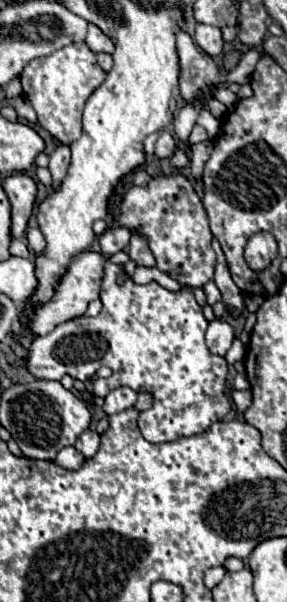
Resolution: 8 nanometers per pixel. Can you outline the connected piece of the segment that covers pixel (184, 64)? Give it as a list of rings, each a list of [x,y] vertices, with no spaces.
[[[186,30],[176,32],[176,50],[180,58],[180,92],[184,102],[208,98],[210,86],[224,82],[214,60],[194,44]]]

